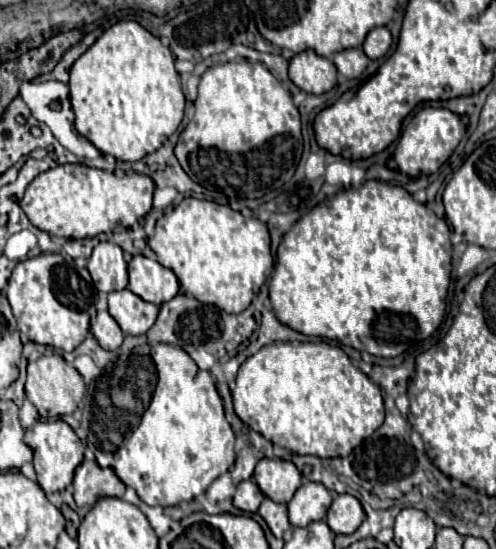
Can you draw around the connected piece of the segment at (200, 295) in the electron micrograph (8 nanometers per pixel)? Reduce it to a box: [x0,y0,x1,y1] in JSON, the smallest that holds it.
[148,197,274,313]

